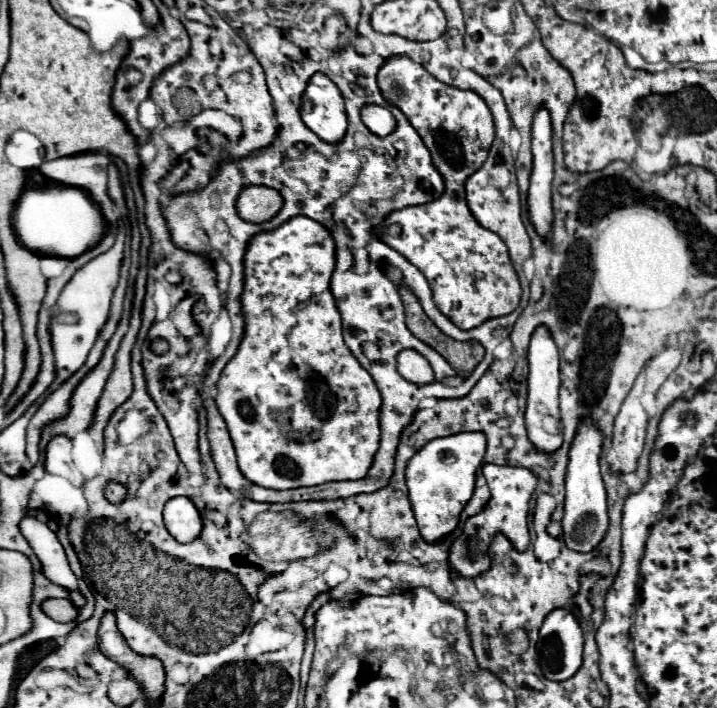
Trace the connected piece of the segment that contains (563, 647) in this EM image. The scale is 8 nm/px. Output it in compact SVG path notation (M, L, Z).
M567 608L551 610L541 624L537 642L537 660L545 678L555 682L571 678L581 668L581 654L583 654L583 630L575 614Z

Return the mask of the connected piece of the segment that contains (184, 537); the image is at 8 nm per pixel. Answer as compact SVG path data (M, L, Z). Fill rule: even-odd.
M171 498L163 508L163 524L169 534L179 542L191 542L199 538L203 522L201 514L189 498Z

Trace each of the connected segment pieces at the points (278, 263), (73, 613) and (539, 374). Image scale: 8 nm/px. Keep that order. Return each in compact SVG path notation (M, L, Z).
M295 216L289 218L285 224L271 232L259 232L255 234L245 250L243 256L243 294L241 294L241 312L245 320L245 330L243 338L239 344L237 354L225 364L221 378L217 382L219 394L215 398L215 404L227 424L227 430L231 434L231 440L235 444L237 452L237 464L241 474L251 480L257 486L263 488L273 488L273 490L289 490L289 488L301 488L301 486L317 486L321 482L333 482L333 480L357 480L365 476L365 470L369 470L373 462L373 454L377 452L377 442L379 442L379 406L381 406L381 394L369 376L369 372L357 362L357 358L351 354L351 350L345 346L343 336L341 336L341 316L339 310L333 302L331 290L329 290L329 280L333 274L335 266L335 244L333 236L325 226L319 222L313 222L311 218L305 216Z
M49 598L41 604L45 614L57 622L71 622L77 618L77 610L69 600L59 600L59 598Z
M537 326L535 332L531 334L529 342L529 396L527 396L527 412L525 412L525 424L531 442L537 446L541 452L553 452L557 446L563 442L561 434L561 422L559 422L559 404L557 404L557 394L559 394L559 350L553 342L551 332L547 326Z

